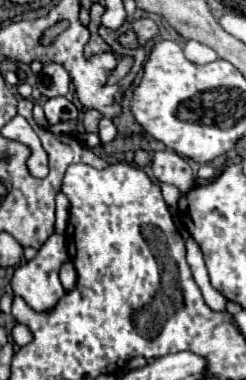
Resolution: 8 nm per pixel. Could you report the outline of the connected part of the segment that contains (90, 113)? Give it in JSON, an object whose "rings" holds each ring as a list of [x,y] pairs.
{"rings":[[[86,110],[86,112],[84,112],[84,118],[82,118],[84,130],[98,134],[98,124],[100,124],[100,120],[102,120],[102,114],[100,114],[98,110]]]}

